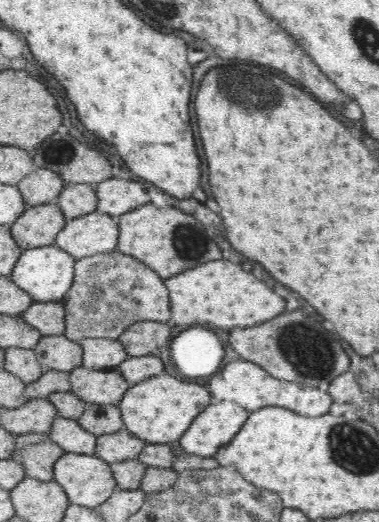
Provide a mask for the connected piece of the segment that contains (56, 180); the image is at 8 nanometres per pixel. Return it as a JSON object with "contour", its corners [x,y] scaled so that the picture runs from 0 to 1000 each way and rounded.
{"contour":[[[98,320],[77,335],[61,337],[42,356],[74,397],[142,389],[169,352],[169,343],[140,326]]]}

